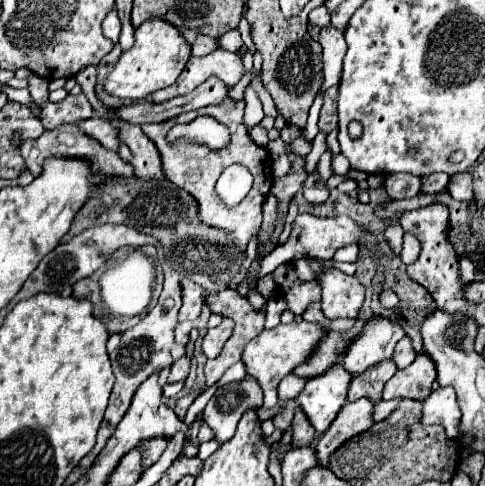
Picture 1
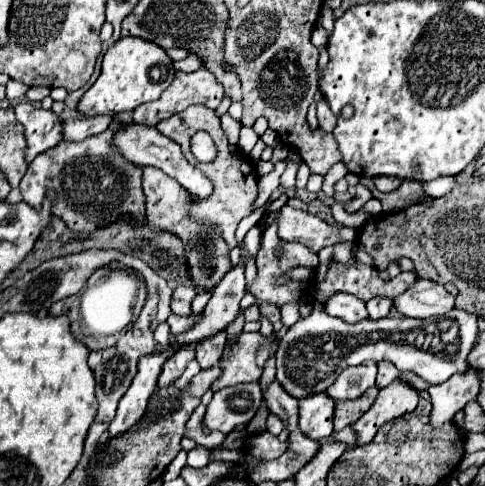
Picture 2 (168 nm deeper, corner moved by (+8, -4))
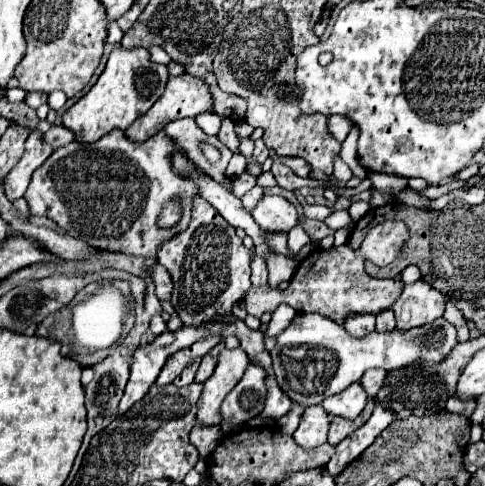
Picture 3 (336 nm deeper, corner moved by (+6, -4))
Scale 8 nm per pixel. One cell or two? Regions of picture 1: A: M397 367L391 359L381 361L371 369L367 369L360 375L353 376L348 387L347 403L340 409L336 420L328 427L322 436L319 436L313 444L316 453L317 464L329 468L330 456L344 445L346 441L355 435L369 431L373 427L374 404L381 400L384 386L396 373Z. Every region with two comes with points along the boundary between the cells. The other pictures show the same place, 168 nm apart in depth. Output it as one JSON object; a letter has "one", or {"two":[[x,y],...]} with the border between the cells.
{"A":{"two":[[347,402],[360,397],[366,397],[373,404]]}}

